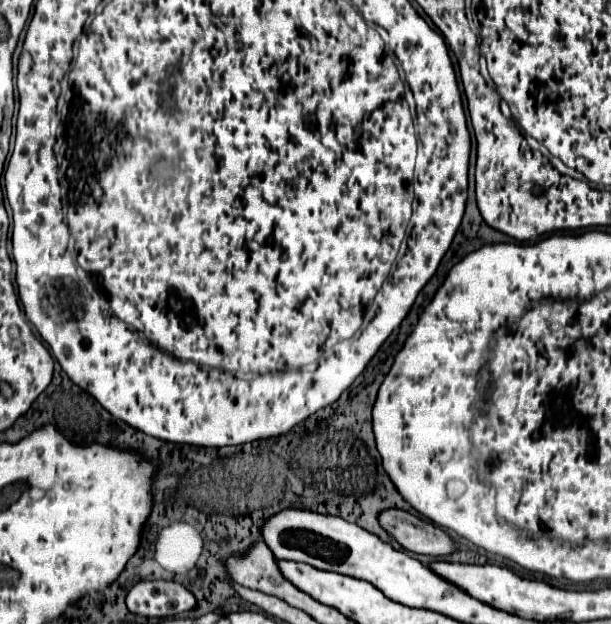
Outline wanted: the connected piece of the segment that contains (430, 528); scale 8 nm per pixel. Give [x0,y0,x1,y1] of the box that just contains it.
[379,510,457,556]

